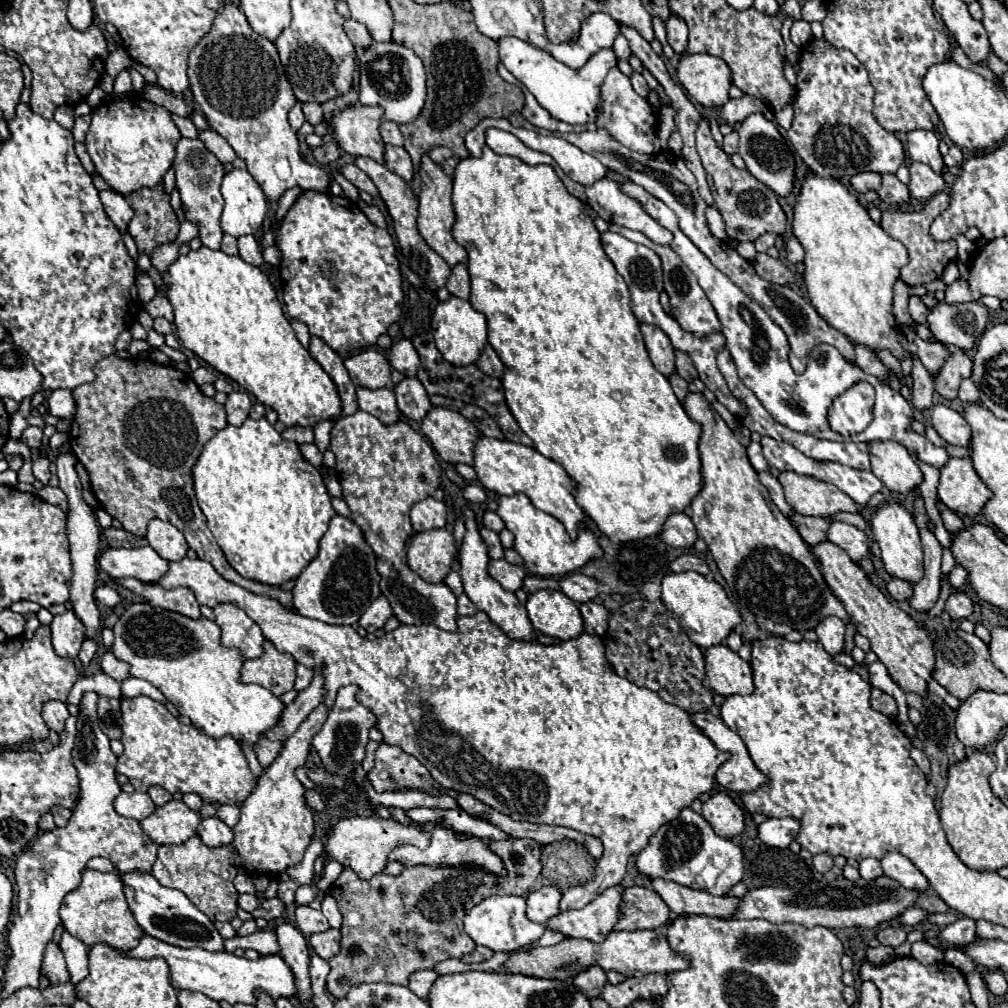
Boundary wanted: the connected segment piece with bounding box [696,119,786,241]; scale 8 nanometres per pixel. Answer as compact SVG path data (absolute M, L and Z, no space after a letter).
M700 119L698 127L696 127L696 147L698 147L698 155L702 159L702 165L706 169L706 175L708 175L714 205L720 211L720 215L724 217L728 237L732 237L736 241L756 241L764 233L782 235L786 229L786 215L784 215L782 207L778 205L776 193L772 189L764 187L764 183L754 179L748 171L740 171L732 165L730 157L712 139L706 119Z

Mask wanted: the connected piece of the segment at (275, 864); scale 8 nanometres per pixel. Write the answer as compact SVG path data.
M318 705L298 731L284 743L274 763L258 777L254 791L240 805L240 821L234 825L234 841L228 847L206 847L194 835L180 845L160 845L152 875L164 887L182 891L210 921L232 921L236 917L236 899L232 879L236 873L278 875L286 867L300 863L304 849L314 835L314 819L304 803L304 785L296 779L296 767L302 767L310 753L310 741L326 719L326 707Z

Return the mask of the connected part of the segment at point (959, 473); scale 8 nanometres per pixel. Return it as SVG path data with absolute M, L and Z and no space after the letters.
M954 459L940 469L938 485L940 501L956 511L958 515L978 515L984 503L992 497L992 491L982 483L978 473L972 467L972 459Z

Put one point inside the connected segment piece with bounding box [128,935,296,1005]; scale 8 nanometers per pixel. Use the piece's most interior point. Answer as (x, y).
(220, 976)

